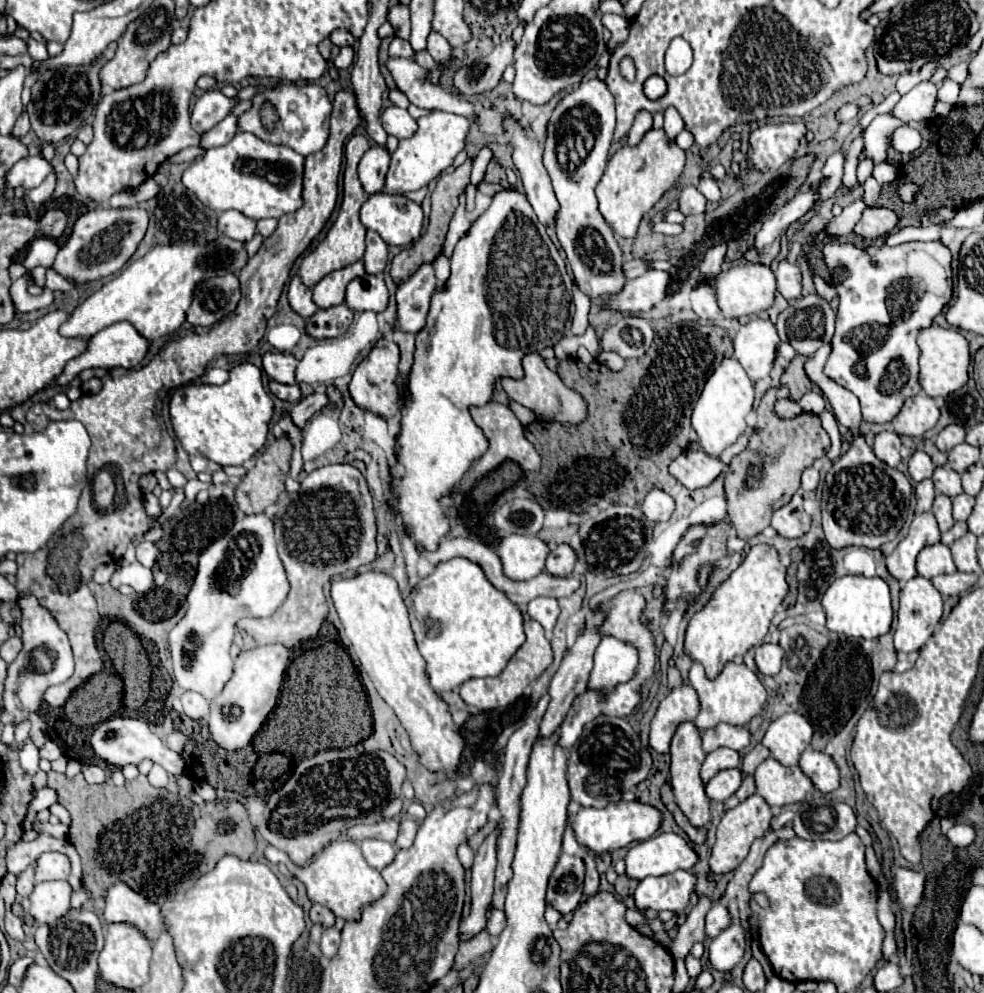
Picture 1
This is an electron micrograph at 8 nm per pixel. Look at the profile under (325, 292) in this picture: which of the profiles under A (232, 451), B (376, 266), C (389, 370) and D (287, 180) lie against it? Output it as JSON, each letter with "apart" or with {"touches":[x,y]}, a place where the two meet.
{"A":"apart","B":{"touches":[364,265]},"C":"apart","D":"apart"}

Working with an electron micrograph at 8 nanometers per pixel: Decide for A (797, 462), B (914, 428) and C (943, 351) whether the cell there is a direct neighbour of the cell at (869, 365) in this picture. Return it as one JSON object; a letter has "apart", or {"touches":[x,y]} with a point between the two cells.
{"A":"apart","B":{"touches":[902,405]},"C":{"touches":[918,356]}}

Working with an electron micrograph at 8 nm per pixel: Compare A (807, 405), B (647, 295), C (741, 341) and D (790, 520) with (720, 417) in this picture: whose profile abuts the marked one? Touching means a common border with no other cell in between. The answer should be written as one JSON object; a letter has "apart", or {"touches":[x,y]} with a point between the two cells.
{"A":"apart","B":"apart","C":{"touches":[743,369]},"D":"apart"}

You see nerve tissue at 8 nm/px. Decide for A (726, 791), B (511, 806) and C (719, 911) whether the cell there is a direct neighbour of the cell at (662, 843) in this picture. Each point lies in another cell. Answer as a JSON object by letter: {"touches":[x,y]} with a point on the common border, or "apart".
{"A":"apart","B":"apart","C":"apart"}

